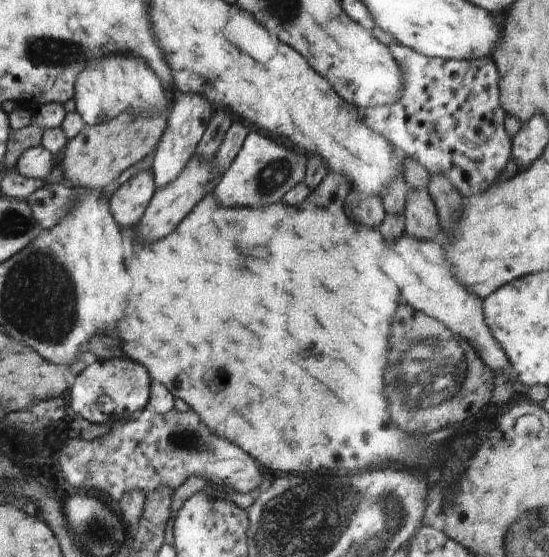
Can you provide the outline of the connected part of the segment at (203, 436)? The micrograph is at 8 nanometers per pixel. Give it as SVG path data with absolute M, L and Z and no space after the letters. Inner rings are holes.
M144 408L134 413L128 421L113 424L104 438L90 441L80 438L70 439L59 452L60 470L63 470L66 480L72 486L87 492L88 490L106 492L118 502L126 491L134 489L144 491L147 496L158 485L168 485L174 492L189 476L201 476L206 481L229 486L239 493L247 493L258 488L264 480L260 470L256 468L256 461L247 452L214 434L192 409L177 411L174 408L163 415L152 408Z

